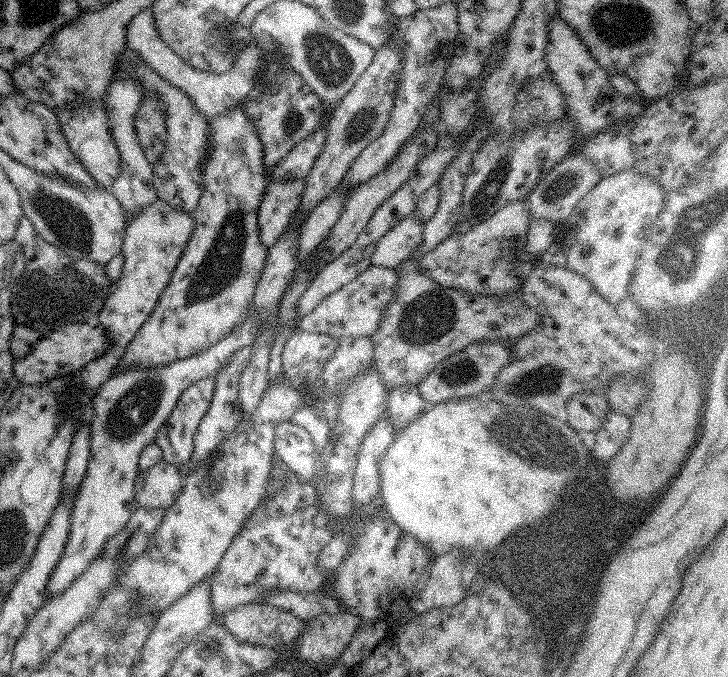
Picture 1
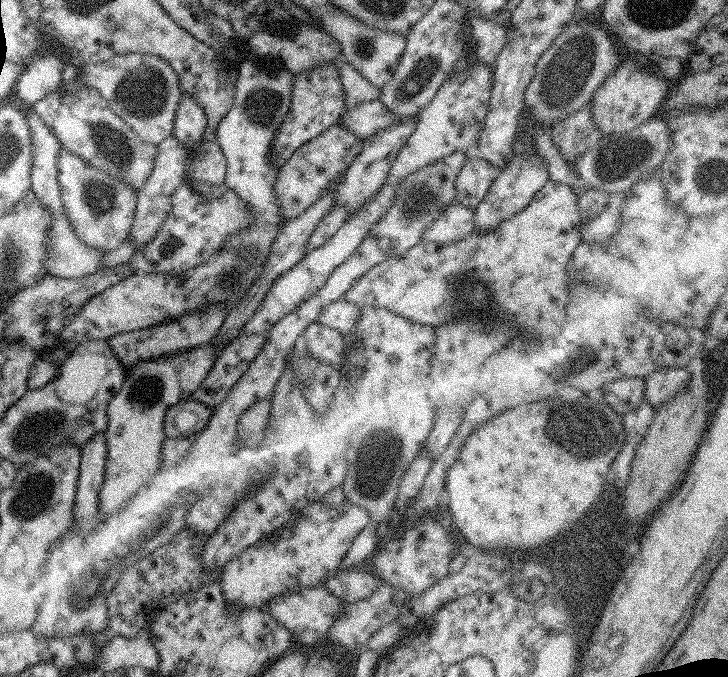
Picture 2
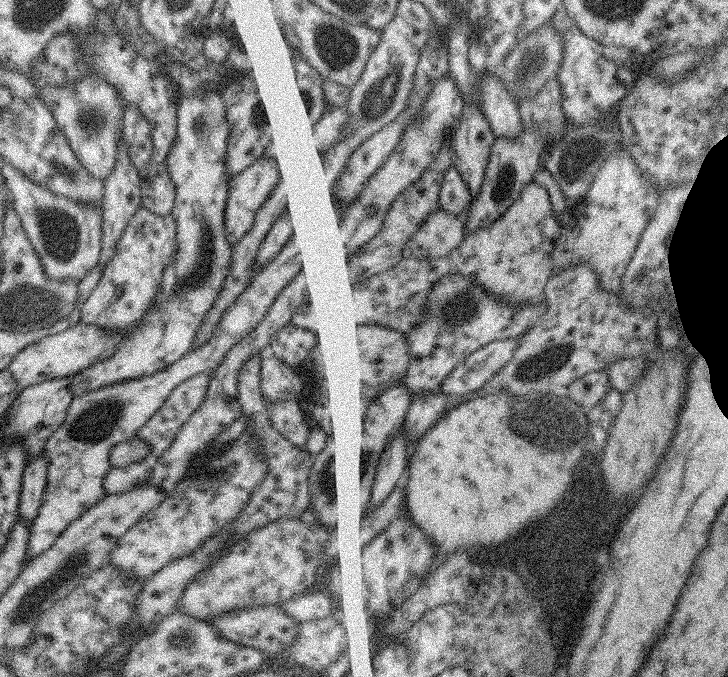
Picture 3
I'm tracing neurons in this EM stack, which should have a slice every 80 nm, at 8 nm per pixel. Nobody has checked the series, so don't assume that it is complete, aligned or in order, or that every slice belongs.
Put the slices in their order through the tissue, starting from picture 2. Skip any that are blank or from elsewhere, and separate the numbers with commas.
2, 3, 1

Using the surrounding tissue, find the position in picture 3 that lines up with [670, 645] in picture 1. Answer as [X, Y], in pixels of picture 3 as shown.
[671, 637]

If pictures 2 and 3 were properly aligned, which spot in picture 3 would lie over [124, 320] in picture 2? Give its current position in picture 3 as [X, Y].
[75, 364]

